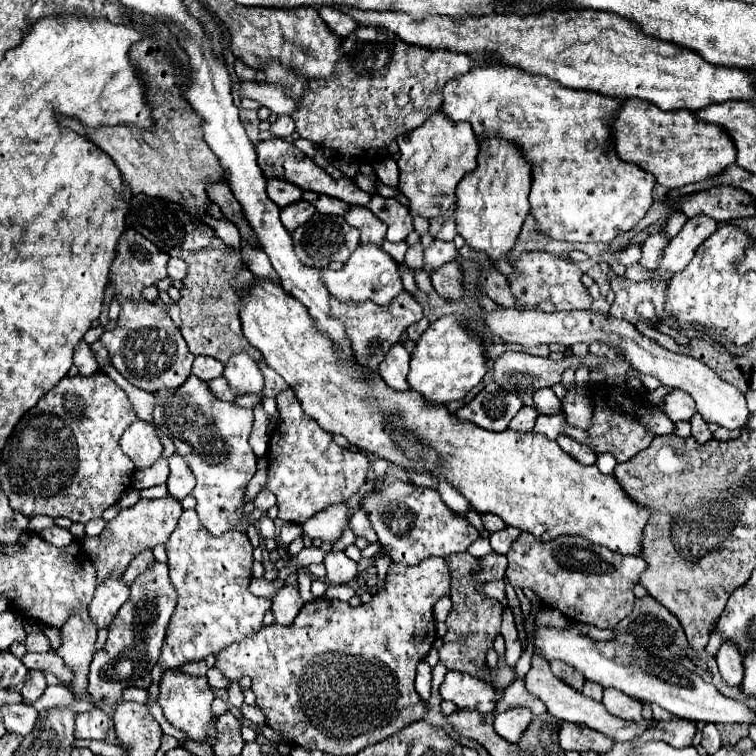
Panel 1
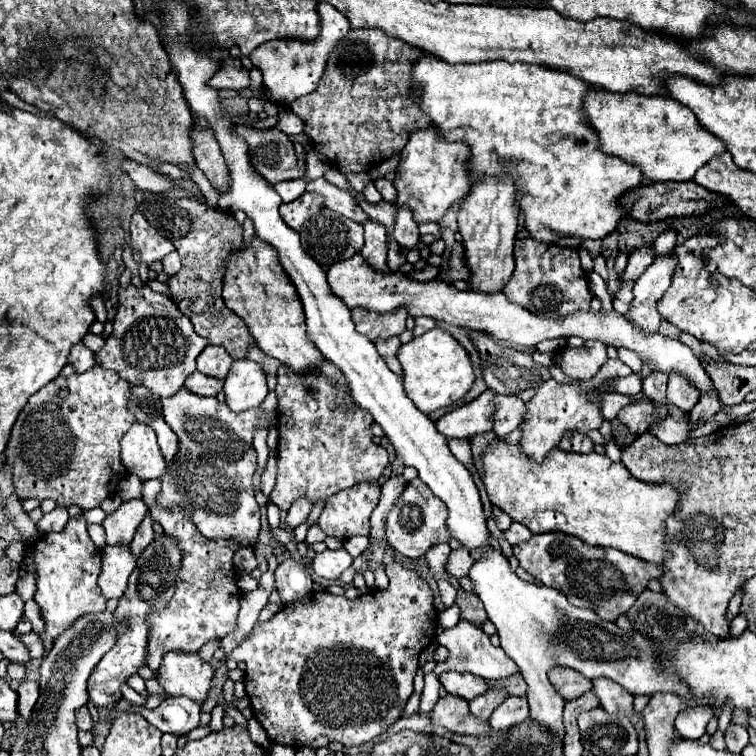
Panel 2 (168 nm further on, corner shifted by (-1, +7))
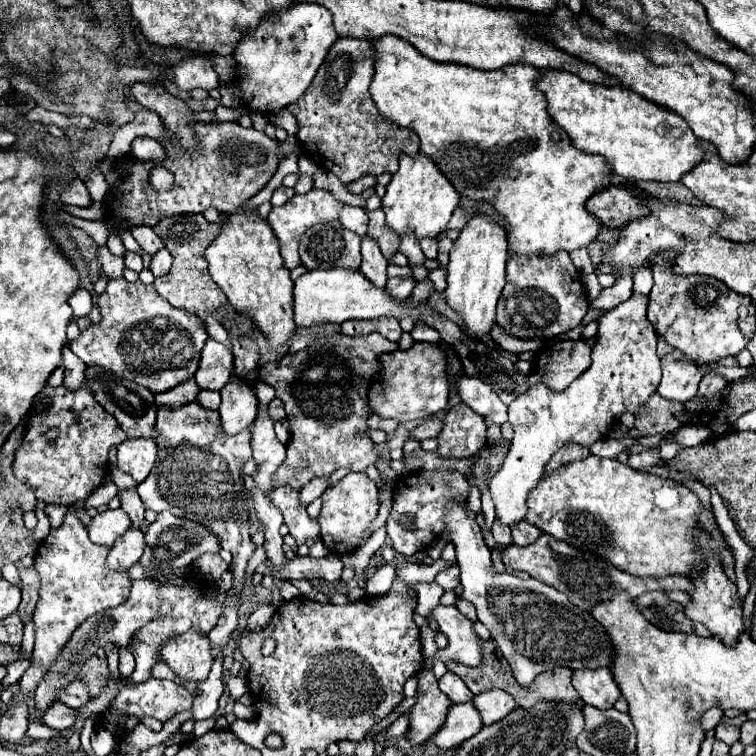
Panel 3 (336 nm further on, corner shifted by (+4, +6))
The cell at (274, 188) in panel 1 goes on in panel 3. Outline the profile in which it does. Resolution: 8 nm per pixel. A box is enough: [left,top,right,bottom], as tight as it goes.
[271,185,295,205]

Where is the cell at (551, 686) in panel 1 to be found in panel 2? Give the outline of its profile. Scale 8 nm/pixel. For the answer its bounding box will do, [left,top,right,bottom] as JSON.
[434,620,520,680]

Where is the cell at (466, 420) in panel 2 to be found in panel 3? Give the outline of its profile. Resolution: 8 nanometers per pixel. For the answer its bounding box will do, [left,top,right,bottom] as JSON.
[409,419,443,441]

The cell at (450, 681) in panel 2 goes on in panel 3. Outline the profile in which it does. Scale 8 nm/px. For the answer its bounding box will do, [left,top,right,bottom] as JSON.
[439,671,473,703]

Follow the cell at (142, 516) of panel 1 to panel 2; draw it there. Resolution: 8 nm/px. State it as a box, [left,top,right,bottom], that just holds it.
[102,498,148,546]

